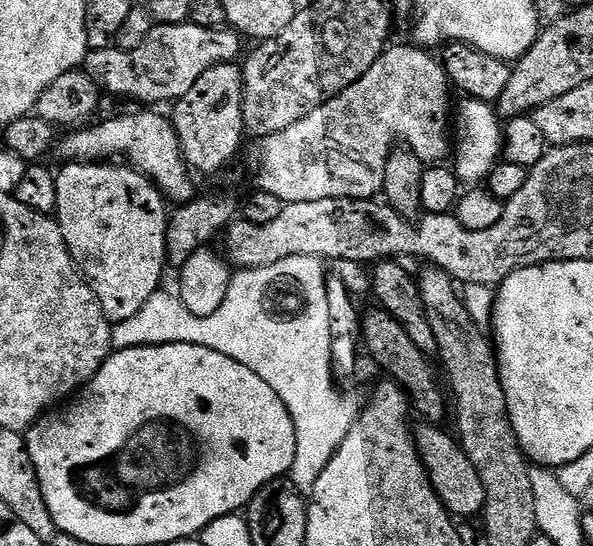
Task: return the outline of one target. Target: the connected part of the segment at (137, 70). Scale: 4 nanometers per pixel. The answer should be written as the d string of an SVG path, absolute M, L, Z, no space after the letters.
M162 23L153 26L150 37L138 49L122 49L115 45L89 51L82 69L96 82L105 96L133 99L138 105L156 105L180 99L193 88L202 73L212 66L236 63L241 58L240 32L225 25L203 27L187 23Z

